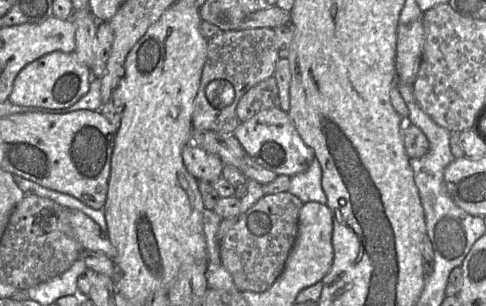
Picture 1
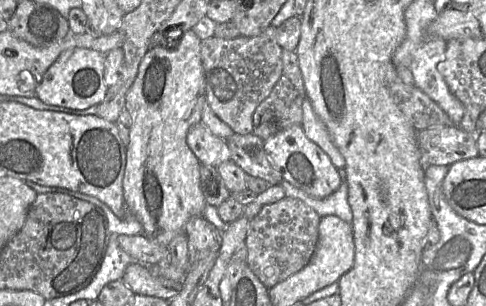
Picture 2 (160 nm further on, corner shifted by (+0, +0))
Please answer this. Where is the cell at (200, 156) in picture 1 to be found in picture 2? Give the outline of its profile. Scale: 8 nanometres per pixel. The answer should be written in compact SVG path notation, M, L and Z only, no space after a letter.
M201 122L190 128L186 142L200 164L218 167L230 160L231 154L227 141L214 135Z

